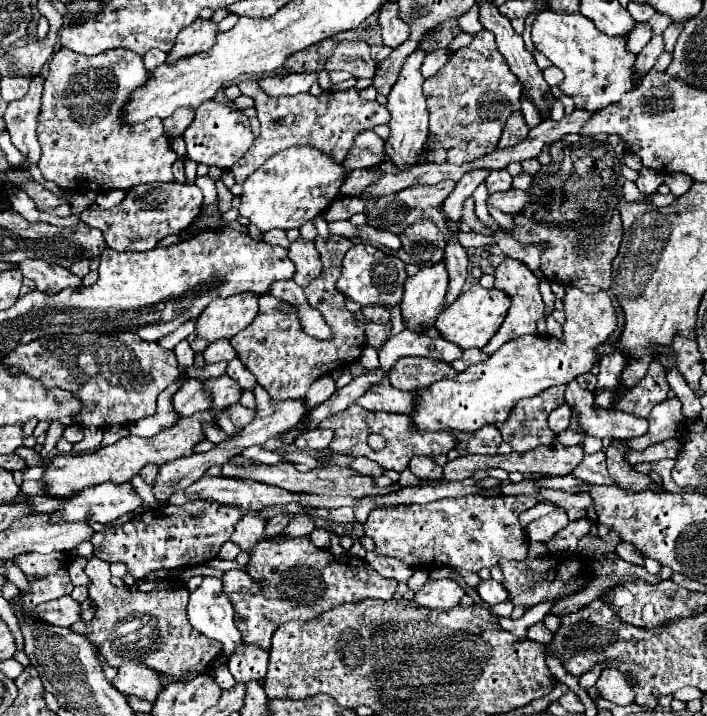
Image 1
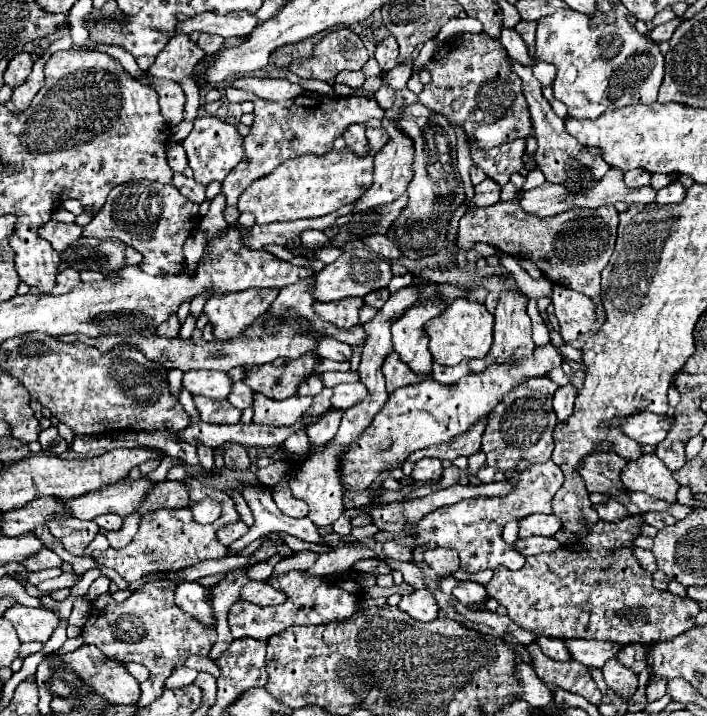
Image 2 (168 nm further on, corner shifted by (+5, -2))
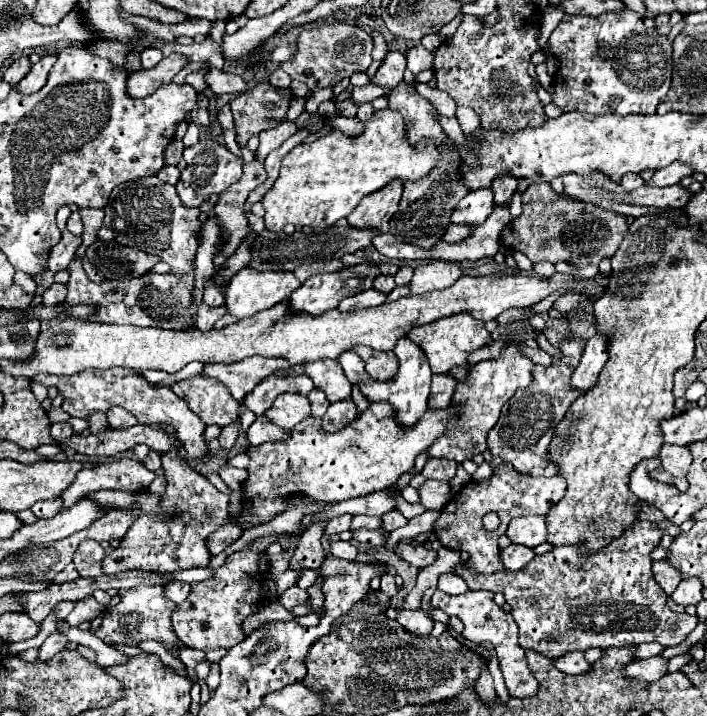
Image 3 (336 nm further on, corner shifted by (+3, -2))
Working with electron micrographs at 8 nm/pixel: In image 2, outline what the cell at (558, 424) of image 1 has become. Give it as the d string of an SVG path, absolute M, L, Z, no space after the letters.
M572 384L562 386L562 388L556 390L552 404L554 404L554 412L556 412L558 422L564 422L564 418L568 418L572 414L574 400L576 400L576 390L574 390Z

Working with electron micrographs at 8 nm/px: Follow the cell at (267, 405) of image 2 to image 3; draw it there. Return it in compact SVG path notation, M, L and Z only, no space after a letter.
M260 416L254 420L254 424L250 426L246 438L250 442L250 446L260 446L264 442L272 442L272 440L284 440L288 438L288 430L280 430L276 424L272 424L266 416Z

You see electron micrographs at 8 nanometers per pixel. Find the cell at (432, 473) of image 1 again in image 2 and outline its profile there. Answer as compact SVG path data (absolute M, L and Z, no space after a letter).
M422 458L414 464L412 470L412 478L426 482L426 480L438 480L442 476L442 464L440 460L432 460L432 458Z

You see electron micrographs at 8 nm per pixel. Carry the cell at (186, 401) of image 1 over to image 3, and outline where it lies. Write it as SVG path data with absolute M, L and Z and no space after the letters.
M254 356L254 358L246 358L242 362L226 364L226 366L206 364L204 374L220 380L230 390L230 394L240 402L264 378L268 378L276 370L288 370L288 368L290 368L290 362L286 362L286 358Z

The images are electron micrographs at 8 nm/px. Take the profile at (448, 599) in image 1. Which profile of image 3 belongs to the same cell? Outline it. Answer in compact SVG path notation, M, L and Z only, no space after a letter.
M402 610L402 614L398 614L398 624L416 636L428 636L432 632L432 620L422 610Z

